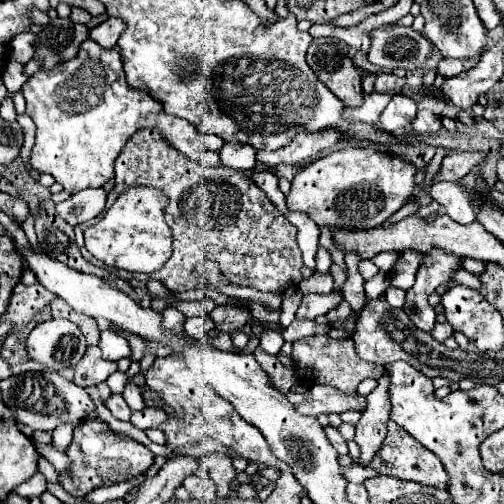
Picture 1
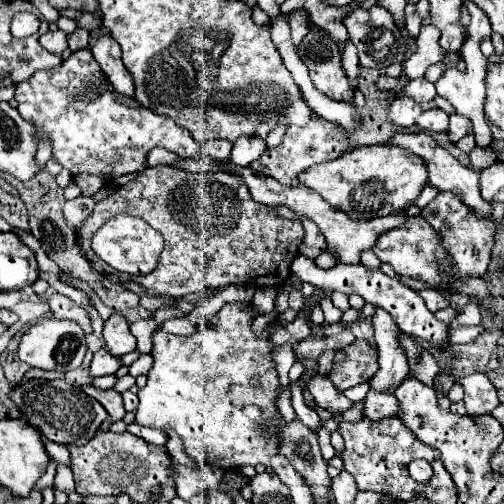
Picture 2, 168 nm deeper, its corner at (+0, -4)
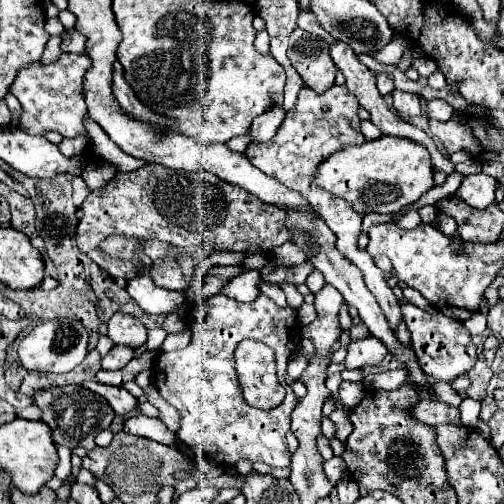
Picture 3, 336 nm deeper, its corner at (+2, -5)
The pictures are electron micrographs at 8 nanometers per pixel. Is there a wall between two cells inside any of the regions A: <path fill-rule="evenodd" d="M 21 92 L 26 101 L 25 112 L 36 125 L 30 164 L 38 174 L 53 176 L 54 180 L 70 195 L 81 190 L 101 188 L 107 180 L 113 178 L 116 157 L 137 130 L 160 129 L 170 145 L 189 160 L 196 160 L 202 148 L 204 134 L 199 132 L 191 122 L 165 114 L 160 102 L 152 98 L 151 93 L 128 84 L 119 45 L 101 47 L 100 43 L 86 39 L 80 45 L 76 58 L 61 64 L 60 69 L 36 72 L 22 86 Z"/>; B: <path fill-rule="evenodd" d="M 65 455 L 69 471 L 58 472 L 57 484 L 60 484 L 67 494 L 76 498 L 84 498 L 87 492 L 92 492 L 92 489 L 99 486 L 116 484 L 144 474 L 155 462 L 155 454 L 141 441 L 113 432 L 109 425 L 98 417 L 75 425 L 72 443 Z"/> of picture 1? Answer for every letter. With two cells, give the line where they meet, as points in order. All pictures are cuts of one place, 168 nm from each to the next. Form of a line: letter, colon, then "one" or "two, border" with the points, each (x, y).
A: one
B: one

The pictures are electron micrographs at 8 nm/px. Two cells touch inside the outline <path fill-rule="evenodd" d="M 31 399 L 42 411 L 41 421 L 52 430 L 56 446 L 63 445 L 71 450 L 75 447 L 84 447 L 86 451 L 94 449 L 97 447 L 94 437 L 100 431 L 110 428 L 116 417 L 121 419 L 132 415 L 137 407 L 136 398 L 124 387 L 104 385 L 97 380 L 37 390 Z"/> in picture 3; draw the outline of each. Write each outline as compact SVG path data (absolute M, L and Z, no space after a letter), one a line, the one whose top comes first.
M97 380L85 381L81 387L101 395L110 405L111 410L114 410L117 418L121 419L132 415L137 407L136 398L129 391L126 391L124 387L104 385Z
M64 385L37 390L31 397L33 402L42 411L41 421L47 423L52 430L52 439L56 446L63 445L73 450L75 447L84 447L90 451L97 447L94 437L104 429L111 427L116 419L114 410L101 395L81 387L81 385Z

